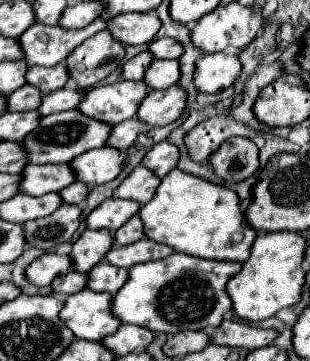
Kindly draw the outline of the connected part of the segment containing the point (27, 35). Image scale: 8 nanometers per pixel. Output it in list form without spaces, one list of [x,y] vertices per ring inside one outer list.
[[[95,19],[93,23],[77,31],[35,23],[17,41],[25,55],[27,67],[33,65],[53,67],[57,63],[63,63],[77,45],[81,45],[85,39],[93,37],[103,29],[105,29],[105,21],[101,19]]]

